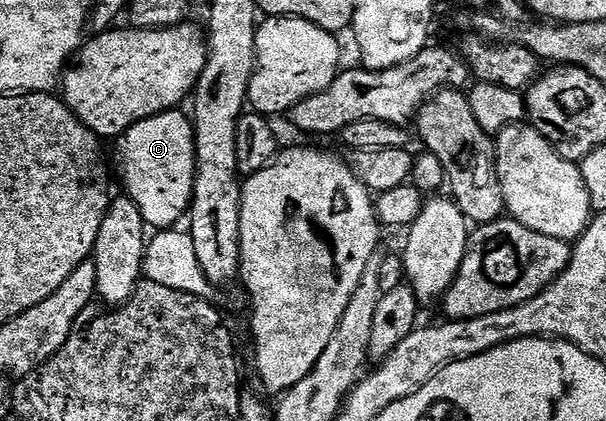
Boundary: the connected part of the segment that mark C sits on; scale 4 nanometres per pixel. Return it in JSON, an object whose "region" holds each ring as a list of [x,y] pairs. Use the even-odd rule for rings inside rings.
{"region":[[[180,109],[168,110],[140,120],[120,135],[115,142],[122,165],[122,181],[125,194],[135,202],[142,212],[145,224],[153,230],[175,228],[191,208],[193,183],[196,172],[196,135],[191,118]]]}

